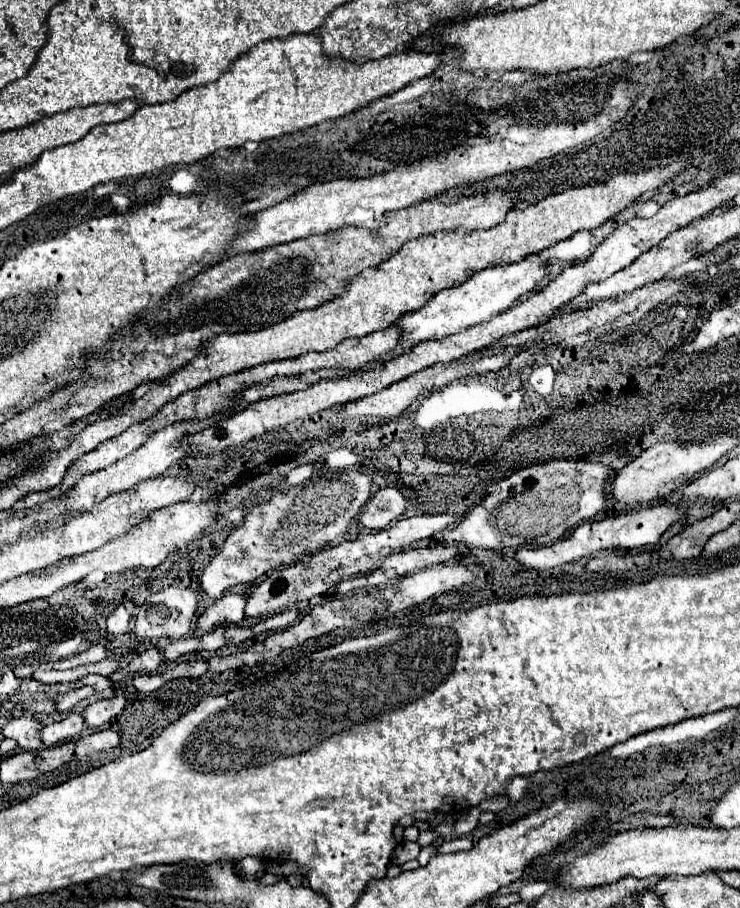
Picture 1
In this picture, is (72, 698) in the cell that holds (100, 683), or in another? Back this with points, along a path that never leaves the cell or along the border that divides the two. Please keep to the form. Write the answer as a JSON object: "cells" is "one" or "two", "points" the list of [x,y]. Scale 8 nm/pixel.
{"cells":"two","points":[[68,692],[75,689],[80,689],[84,686],[91,686],[93,687],[93,689],[95,689],[96,692]]}

